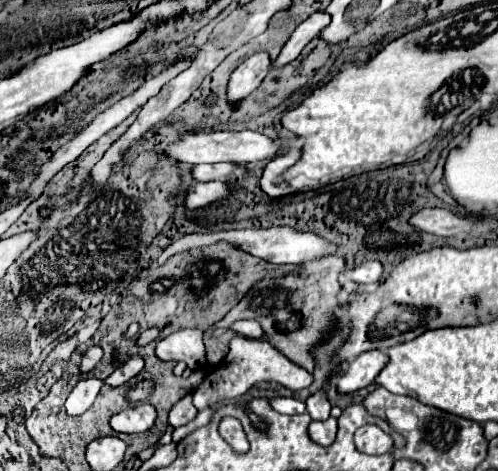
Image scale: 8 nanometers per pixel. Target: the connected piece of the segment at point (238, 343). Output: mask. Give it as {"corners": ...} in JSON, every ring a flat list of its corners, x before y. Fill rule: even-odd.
{"corners":[[235,335,231,339,227,357,215,369,211,369,205,375,205,379,193,389,193,401,191,401,191,395,185,395,183,399,179,399,171,407,169,423,173,427,181,427,181,425,189,423,191,419,195,419,197,409,201,411,201,409,207,409,207,407,215,407,215,405,223,405,223,403,229,403,229,401,237,401,243,393,247,393,259,381,275,381,275,383,279,383,279,385,283,385,283,387,287,387,291,391,299,391,299,389,309,387,313,377,311,377,311,373,307,369,291,363,285,355,281,355,277,349,273,349,267,341]]}

